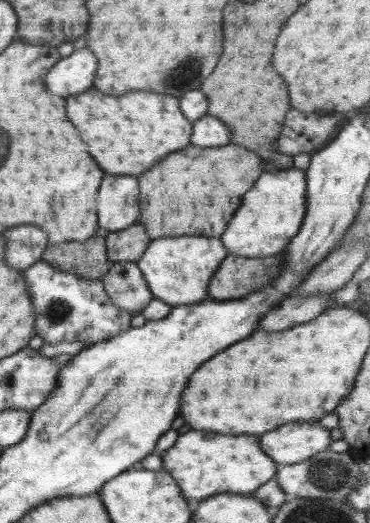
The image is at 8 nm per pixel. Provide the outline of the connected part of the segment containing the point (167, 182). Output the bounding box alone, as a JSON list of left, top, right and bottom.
[105,144,264,265]

